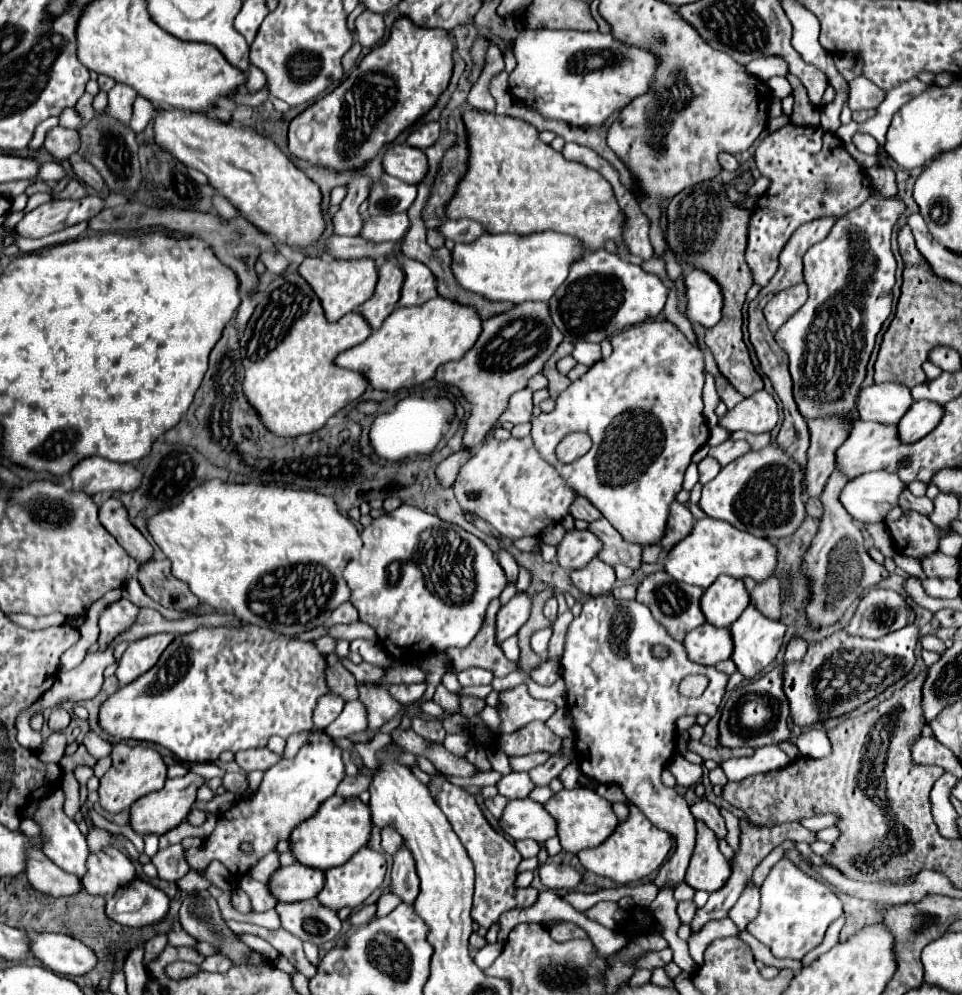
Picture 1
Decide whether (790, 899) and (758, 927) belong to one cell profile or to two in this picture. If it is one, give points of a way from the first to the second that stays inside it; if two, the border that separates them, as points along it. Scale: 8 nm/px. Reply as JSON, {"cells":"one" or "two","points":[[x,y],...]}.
{"cells":"one","points":[[768,928]]}

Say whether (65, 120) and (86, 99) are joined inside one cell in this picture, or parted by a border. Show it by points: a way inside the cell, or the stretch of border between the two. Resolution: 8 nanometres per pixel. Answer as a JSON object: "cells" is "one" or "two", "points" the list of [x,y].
{"cells":"two","points":[[76,106],[76,109],[79,111],[79,114],[82,116],[83,119],[81,124]]}

